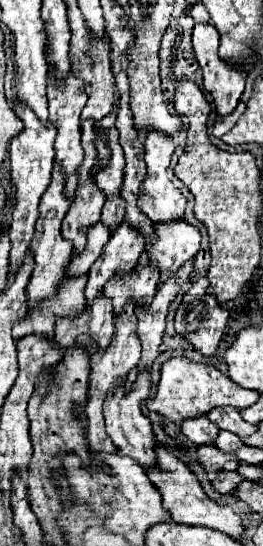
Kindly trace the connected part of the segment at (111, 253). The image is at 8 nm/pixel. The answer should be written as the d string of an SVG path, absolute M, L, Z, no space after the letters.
M126 221L118 225L112 233L110 241L104 247L104 253L88 271L88 285L86 285L86 307L92 307L92 301L100 295L104 285L116 277L126 275L134 269L138 255L144 251L144 239L138 231L134 231Z

